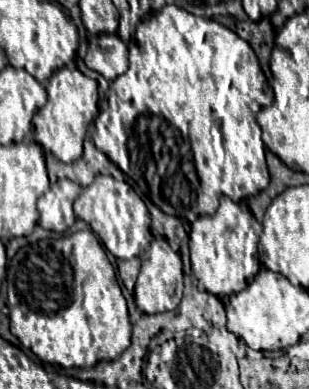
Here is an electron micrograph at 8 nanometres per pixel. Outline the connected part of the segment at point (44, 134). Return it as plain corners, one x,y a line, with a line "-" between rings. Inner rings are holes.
72,63
59,69
47,81
45,89
49,99
45,107
39,109
33,117
33,137
45,151
53,153
55,159
63,163
73,163
83,155
83,139
87,127
99,113
97,81
85,77

